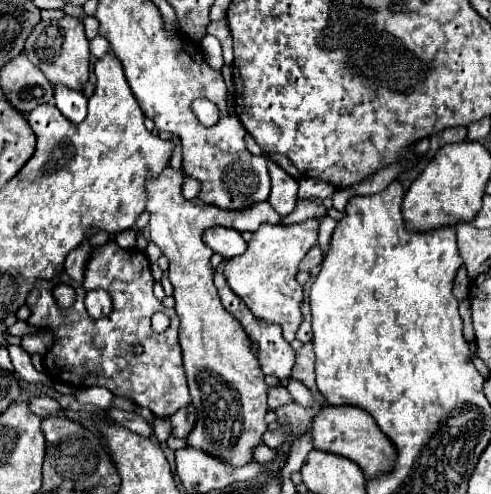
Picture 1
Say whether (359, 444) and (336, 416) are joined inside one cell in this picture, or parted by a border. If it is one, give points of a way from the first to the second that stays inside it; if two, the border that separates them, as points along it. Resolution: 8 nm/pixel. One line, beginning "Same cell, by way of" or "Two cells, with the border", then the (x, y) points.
Same cell, by way of (363, 439), (354, 433)

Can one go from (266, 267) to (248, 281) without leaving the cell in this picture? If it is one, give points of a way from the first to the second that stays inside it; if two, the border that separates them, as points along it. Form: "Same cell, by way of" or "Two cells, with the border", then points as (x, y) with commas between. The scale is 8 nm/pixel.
Same cell, by way of (256, 272)

